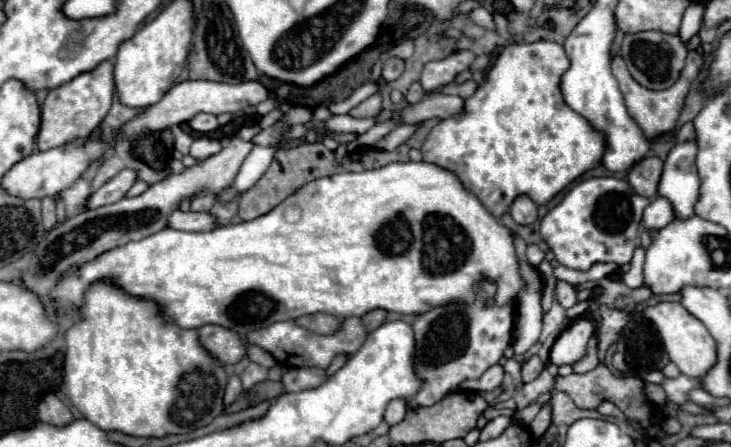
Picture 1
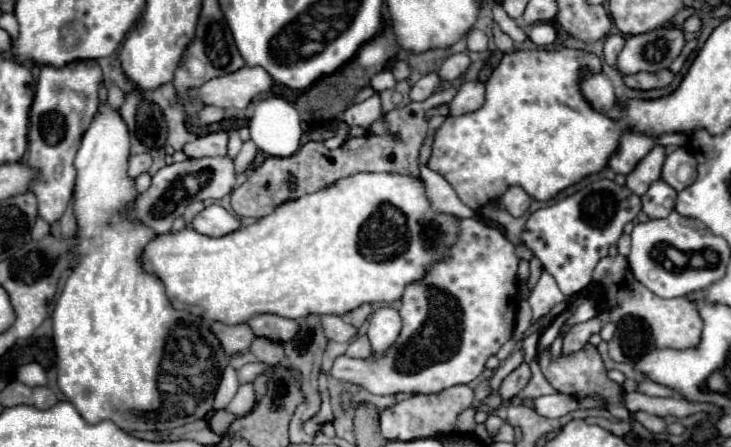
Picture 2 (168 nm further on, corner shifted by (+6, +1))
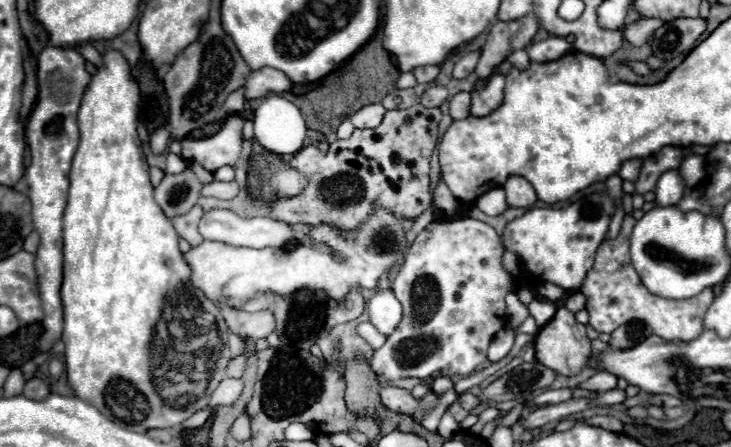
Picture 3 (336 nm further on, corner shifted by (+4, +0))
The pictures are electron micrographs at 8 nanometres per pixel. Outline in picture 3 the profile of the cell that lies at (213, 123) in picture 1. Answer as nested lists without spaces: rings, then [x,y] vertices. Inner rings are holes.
[[[240,87],[240,89],[236,89],[232,95],[228,95],[224,107],[226,107],[228,113],[240,113],[240,111],[244,109],[244,103],[246,103],[246,99],[244,99],[244,89]]]

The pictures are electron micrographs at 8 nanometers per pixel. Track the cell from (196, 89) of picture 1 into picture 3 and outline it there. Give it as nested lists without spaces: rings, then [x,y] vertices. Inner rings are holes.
[[[264,67],[258,71],[252,71],[250,77],[244,83],[246,89],[246,99],[256,99],[256,97],[266,97],[266,95],[280,95],[292,89],[292,81],[278,69]]]

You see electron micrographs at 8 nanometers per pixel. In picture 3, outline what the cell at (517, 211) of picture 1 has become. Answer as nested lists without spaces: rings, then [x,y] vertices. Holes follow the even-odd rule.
[[[512,175],[506,183],[504,183],[504,191],[506,191],[506,199],[510,207],[532,207],[536,203],[536,191],[534,187],[520,175]]]

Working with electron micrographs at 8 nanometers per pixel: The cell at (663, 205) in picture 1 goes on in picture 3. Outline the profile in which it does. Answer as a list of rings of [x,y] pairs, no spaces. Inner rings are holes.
[[[666,171],[656,185],[656,203],[658,205],[676,205],[682,195],[684,195],[684,179],[680,177],[680,173],[674,171]]]

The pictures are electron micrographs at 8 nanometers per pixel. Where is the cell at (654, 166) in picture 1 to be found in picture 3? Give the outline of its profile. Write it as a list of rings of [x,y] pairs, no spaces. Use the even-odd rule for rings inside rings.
[[[664,147],[658,153],[644,159],[640,177],[636,181],[636,193],[644,195],[646,191],[654,191],[660,175],[670,169],[678,169],[682,159],[684,159],[684,151],[680,147]]]

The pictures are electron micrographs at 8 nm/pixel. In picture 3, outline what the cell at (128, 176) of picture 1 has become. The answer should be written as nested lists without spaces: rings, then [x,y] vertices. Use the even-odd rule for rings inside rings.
[[[166,125],[158,127],[158,129],[152,133],[152,137],[150,137],[150,149],[152,149],[152,153],[154,153],[154,155],[160,155],[160,153],[166,149],[168,139],[170,139],[168,127],[166,127]]]

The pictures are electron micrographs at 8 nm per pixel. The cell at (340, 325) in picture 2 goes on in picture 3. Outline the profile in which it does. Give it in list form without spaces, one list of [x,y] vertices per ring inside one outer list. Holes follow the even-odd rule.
[[[370,321],[360,323],[358,325],[358,333],[370,343],[372,349],[380,349],[384,345],[384,341],[386,341],[386,335],[380,335],[380,331],[376,331],[376,327],[372,327]]]

